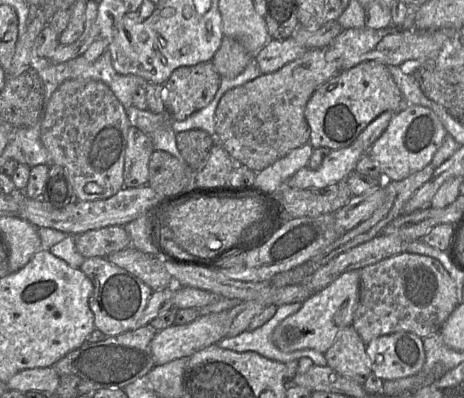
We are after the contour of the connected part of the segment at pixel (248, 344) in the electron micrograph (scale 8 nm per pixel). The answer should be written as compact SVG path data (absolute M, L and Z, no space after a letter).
M301 302L283 304L277 307L275 315L263 326L249 331L246 330L235 337L224 337L216 342L218 347L235 352L256 352L268 359L287 364L299 358L309 358L314 365L327 366L324 354L310 349L293 352L283 352L272 342L274 329L288 316L296 313L301 307Z

